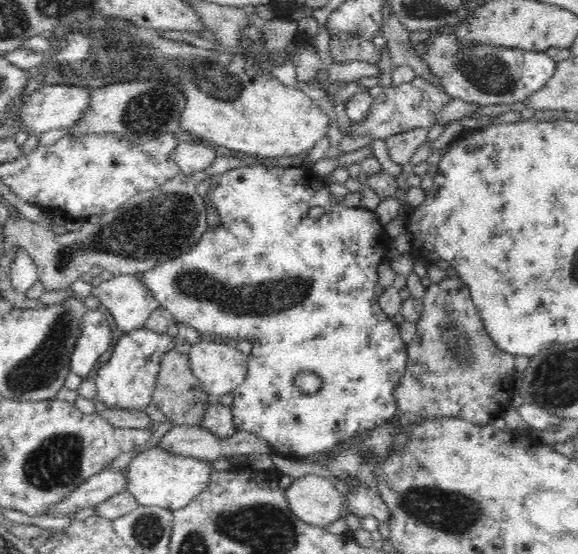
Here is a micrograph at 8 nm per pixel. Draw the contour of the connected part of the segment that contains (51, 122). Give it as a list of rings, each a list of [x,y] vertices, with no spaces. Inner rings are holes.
[[[47,84],[34,91],[29,100],[22,104],[20,117],[28,127],[28,134],[41,134],[49,130],[67,130],[78,120],[82,120],[92,106],[93,92],[88,86],[72,86],[71,84]]]

